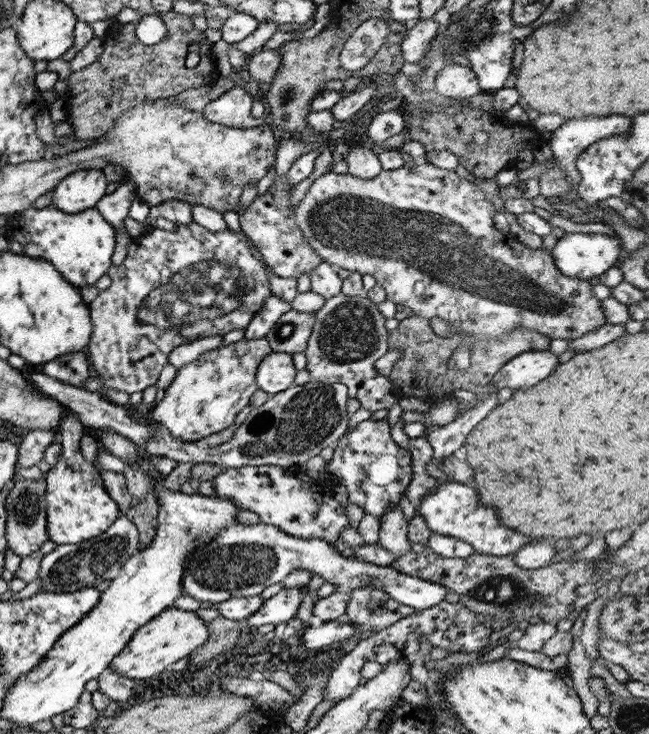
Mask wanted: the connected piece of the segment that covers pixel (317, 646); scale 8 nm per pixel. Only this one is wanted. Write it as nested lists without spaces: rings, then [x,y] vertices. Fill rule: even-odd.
[[[324,621],[322,626],[317,628],[310,625],[302,627],[304,632],[302,637],[304,639],[303,645],[308,650],[323,650],[329,645],[336,642],[341,642],[359,634],[358,625],[350,622],[338,621]]]

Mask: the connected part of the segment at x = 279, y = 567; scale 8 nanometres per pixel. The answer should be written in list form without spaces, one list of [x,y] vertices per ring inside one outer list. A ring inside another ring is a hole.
[[[234,522],[230,526],[226,526],[224,530],[220,530],[212,542],[200,544],[190,558],[186,558],[186,572],[182,578],[182,592],[186,592],[192,598],[198,601],[208,601],[213,603],[224,602],[228,598],[244,598],[248,596],[260,595],[262,590],[270,584],[278,584],[284,580],[285,576],[290,574],[292,570],[307,570],[312,575],[318,574],[320,578],[324,578],[325,582],[338,586],[348,586],[348,590],[358,590],[358,588],[378,588],[382,592],[386,592],[392,600],[400,602],[404,606],[410,606],[416,610],[424,610],[444,601],[447,590],[444,586],[435,582],[427,581],[423,578],[410,576],[409,574],[400,573],[398,569],[394,569],[391,565],[378,566],[360,559],[348,558],[343,556],[335,548],[335,545],[324,539],[305,539],[296,538],[289,535],[278,526],[272,524],[254,524],[246,525],[240,522]]]

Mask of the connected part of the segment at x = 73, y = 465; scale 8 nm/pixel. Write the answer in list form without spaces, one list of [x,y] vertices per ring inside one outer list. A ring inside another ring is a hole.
[[[69,410],[62,417],[61,434],[58,441],[62,444],[61,457],[46,473],[47,531],[48,538],[58,545],[80,544],[102,534],[121,515],[118,504],[108,495],[100,469],[84,462],[81,454],[81,439],[84,425],[78,416]]]

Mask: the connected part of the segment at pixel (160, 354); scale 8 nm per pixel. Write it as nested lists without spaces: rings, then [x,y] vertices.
[[[191,222],[188,225],[176,224],[176,230],[174,231],[153,227],[152,230],[146,230],[142,235],[131,239],[128,242],[127,249],[128,252],[122,264],[118,266],[113,264],[107,272],[111,278],[110,286],[105,290],[99,291],[98,296],[88,305],[90,321],[92,321],[92,334],[90,334],[90,344],[87,346],[88,356],[90,356],[88,362],[92,364],[92,368],[96,370],[98,377],[103,382],[103,387],[106,389],[120,390],[131,395],[154,386],[159,380],[163,367],[169,363],[169,356],[174,348],[201,338],[224,335],[236,328],[246,328],[246,325],[252,321],[252,318],[260,310],[268,295],[272,293],[264,262],[262,263],[253,256],[246,236],[244,237],[230,228],[214,232],[204,228],[204,226],[200,226],[198,222]]]

